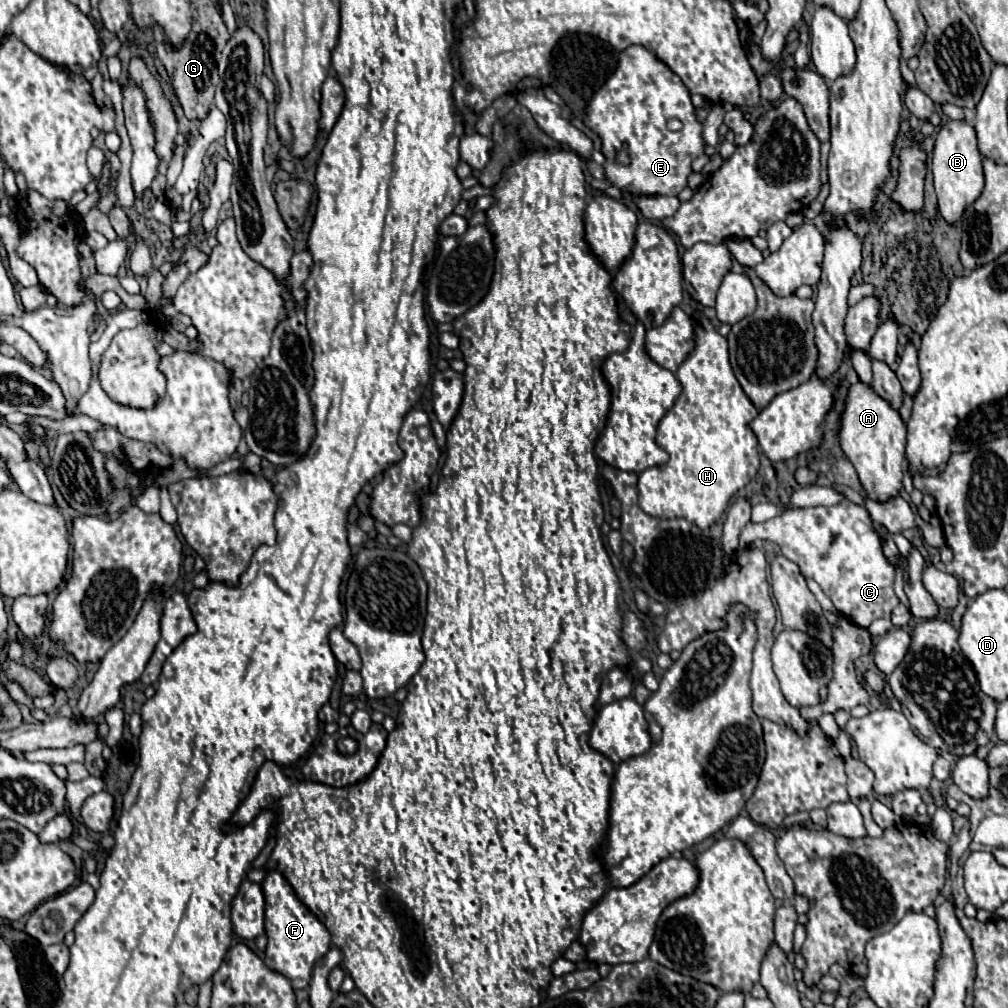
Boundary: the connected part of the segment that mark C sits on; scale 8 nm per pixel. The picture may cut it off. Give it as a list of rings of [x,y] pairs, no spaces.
[[[842,499],[840,503],[832,507],[808,507],[808,509],[786,509],[782,515],[764,521],[764,523],[748,523],[744,531],[740,533],[740,547],[752,545],[756,539],[768,539],[774,541],[782,555],[798,563],[804,577],[812,577],[820,589],[826,593],[826,597],[834,603],[834,607],[852,623],[860,627],[868,627],[874,619],[890,619],[892,609],[900,603],[894,593],[894,567],[886,561],[882,553],[882,539],[872,529],[872,519],[864,507],[854,505],[848,499]]]

